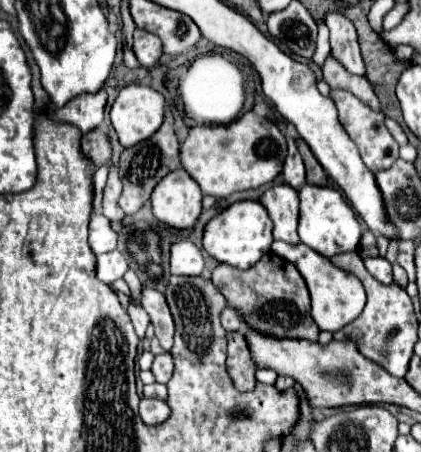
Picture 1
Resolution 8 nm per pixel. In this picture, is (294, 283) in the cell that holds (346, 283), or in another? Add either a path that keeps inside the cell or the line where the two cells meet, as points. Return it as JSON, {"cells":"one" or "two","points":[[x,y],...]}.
{"cells":"two","points":[[271,253],[293,262],[302,278],[306,281],[311,296],[311,313],[321,331]]}

